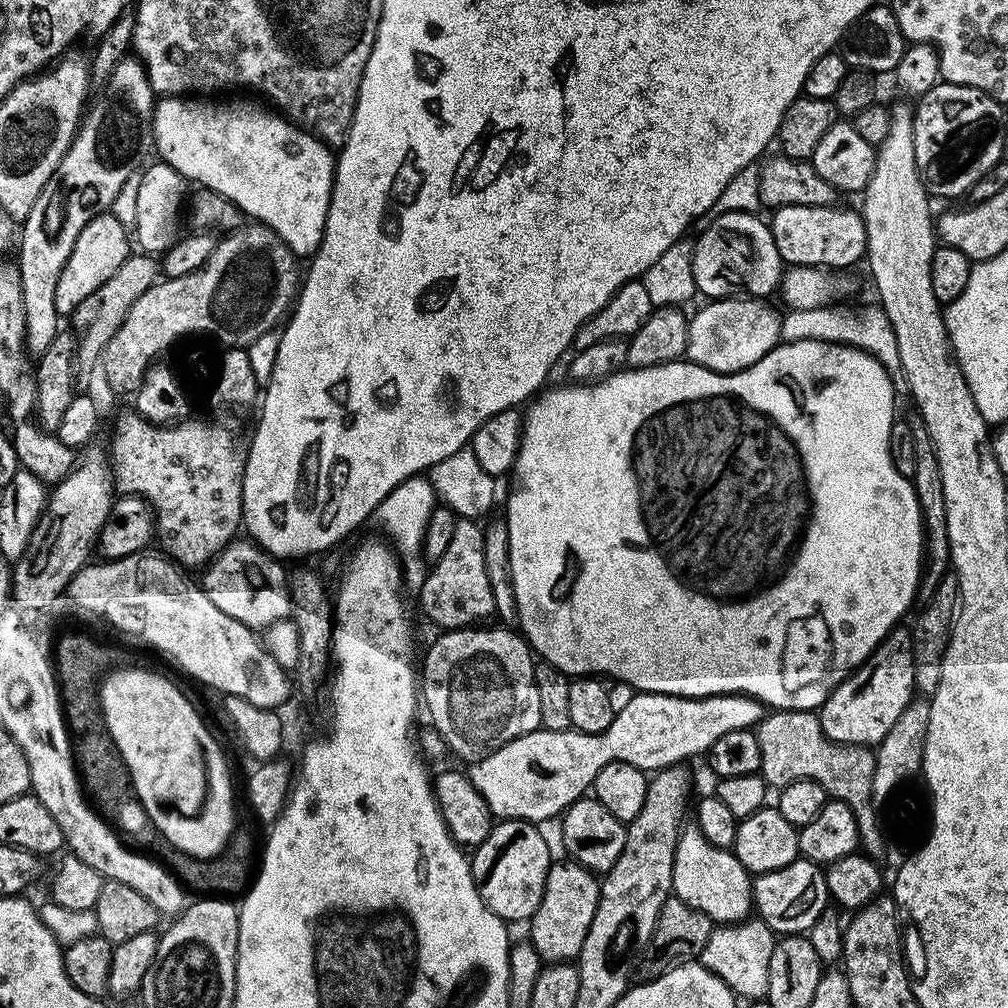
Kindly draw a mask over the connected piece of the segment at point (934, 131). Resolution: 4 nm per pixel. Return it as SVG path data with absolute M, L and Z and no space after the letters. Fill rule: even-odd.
M937 82L928 93L915 101L914 111L912 113L912 121L914 122L914 162L918 166L920 180L924 184L924 189L928 191L929 197L960 196L963 192L964 195L969 193L972 187L1002 159L1005 155L1002 150L1002 134L1006 130L1006 124L1004 124L1004 108L1005 105L1001 101L995 100L993 96L986 94L982 90L978 90L974 86L962 86L961 84L949 84L947 82Z

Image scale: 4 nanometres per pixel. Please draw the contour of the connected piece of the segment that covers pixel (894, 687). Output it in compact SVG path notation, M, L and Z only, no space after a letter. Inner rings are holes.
M904 626L893 628L891 634L868 655L867 661L835 686L837 688L825 698L824 705L818 708L826 738L863 748L880 744L917 691L911 631Z

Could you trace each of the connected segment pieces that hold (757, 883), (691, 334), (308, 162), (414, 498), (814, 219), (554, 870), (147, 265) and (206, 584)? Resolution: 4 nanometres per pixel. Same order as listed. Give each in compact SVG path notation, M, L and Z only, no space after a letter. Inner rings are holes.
M803 858L790 862L790 866L782 866L782 870L759 873L752 880L755 915L776 934L806 934L830 904L824 873L821 865Z
M749 296L719 297L689 319L685 357L716 373L738 373L760 361L780 339L780 316L766 303Z
M165 96L157 99L154 118L152 119L152 133L156 139L155 151L160 152L159 159L163 163L169 164L174 170L178 170L178 174L184 177L185 181L191 182L193 185L209 188L218 194L222 194L231 204L235 204L241 213L244 212L253 221L265 224L267 228L278 234L278 238L282 238L282 242L286 242L286 246L298 258L311 258L315 256L316 251L320 248L320 243L324 237L324 219L328 213L330 206L330 198L332 197L332 183L336 177L336 156L333 149L325 144L323 140L312 135L311 132L304 131L303 128L292 123L291 120L285 118L279 111L273 110L271 107L263 108L260 104L255 104L252 100L212 100L216 98L185 98L183 96Z
M421 474L406 478L401 484L394 486L394 490L390 490L390 494L386 494L386 498L377 506L374 513L374 520L377 520L388 531L389 538L387 537L387 539L391 541L395 551L402 557L402 576L406 581L407 591L409 588L412 594L419 594L422 586L428 580L430 564L424 554L426 522L430 522L430 514L437 507L436 492L427 475Z
M782 206L771 213L770 227L774 246L778 246L778 254L785 265L808 265L810 267L825 270L838 270L836 268L848 268L865 259L868 251L868 239L866 238L866 226L863 215L859 211L851 212L841 206Z
M555 861L548 868L542 902L528 922L529 940L538 949L541 959L549 963L568 962L579 957L600 897L599 879L579 861L565 861Z
M148 254L129 255L126 262L114 272L113 277L94 290L89 297L75 307L70 317L71 331L77 338L76 348L76 389L79 393L87 393L92 389L94 374L97 375L99 362L107 342L117 333L118 326L125 320L130 306L134 304L157 281L160 268Z
M237 538L203 569L202 587L222 614L230 614L230 618L250 629L265 630L274 622L289 619L292 614L289 573L283 567L277 557L265 552L259 544L248 538Z

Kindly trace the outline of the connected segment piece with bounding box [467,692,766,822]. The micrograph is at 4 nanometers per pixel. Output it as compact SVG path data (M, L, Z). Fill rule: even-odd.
M636 692L624 705L615 709L610 726L598 734L586 734L569 730L551 732L548 728L514 738L498 750L483 756L467 769L478 794L486 798L493 817L503 820L526 820L541 822L551 816L559 817L574 801L581 799L591 789L594 778L602 766L610 762L630 762L646 774L655 774L661 768L671 768L674 764L684 764L691 756L703 757L730 730L755 729L764 719L766 706L752 696L741 696L738 692L721 696L667 696L661 692Z

